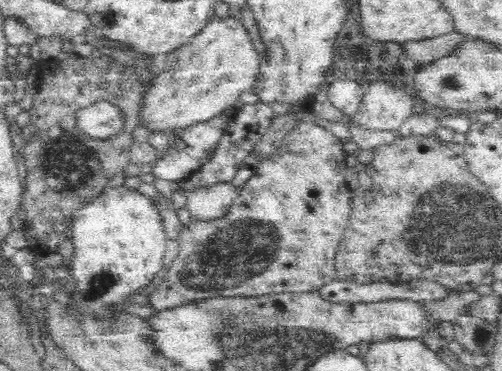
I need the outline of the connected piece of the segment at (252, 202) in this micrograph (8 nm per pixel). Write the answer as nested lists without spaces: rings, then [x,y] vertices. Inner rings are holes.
[[[302,118],[297,121],[292,131],[284,138],[280,149],[276,154],[272,154],[266,161],[260,162],[254,174],[240,188],[230,206],[228,215],[216,221],[195,222],[190,220],[187,226],[183,226],[179,235],[179,254],[168,267],[169,270],[165,275],[165,280],[159,284],[155,292],[149,296],[150,306],[156,310],[172,309],[172,307],[180,307],[186,303],[202,301],[202,299],[212,298],[235,298],[235,297],[258,297],[274,295],[279,293],[304,293],[313,292],[320,289],[323,285],[336,280],[338,277],[336,256],[343,235],[350,225],[351,218],[351,198],[352,191],[346,183],[346,155],[343,143],[340,142],[336,135],[331,131],[316,124],[312,119]]]

